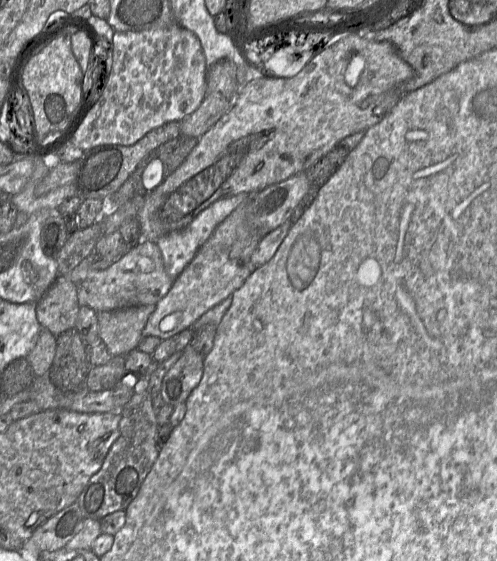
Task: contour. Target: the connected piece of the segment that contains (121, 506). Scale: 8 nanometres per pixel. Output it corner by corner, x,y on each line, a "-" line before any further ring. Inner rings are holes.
136,391
121,411
120,435
111,446
99,471
82,490
78,504
85,518
101,520
116,511
126,510
137,496
141,485
159,454
156,443
158,430
151,396
146,391

